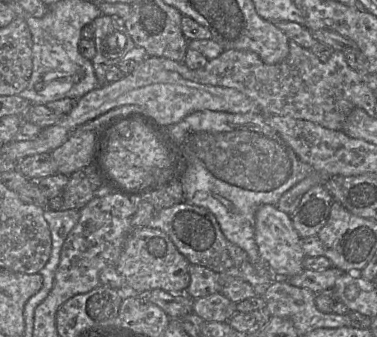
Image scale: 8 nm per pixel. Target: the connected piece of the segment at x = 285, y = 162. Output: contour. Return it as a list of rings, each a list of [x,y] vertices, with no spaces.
[[[200,110],[169,127],[160,127],[173,150],[177,181],[182,184],[185,202],[209,210],[224,236],[246,252],[248,262],[264,274],[269,274],[270,270],[261,261],[255,242],[256,211],[265,204],[277,206],[286,191],[312,173],[312,167],[298,158],[292,148],[267,124],[262,113]]]

